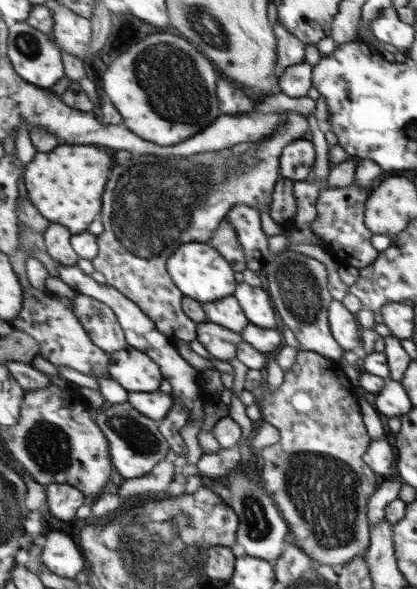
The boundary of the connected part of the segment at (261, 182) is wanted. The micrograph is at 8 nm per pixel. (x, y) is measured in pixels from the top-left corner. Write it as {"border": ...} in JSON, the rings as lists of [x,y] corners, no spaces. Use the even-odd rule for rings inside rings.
{"border":[[[288,111],[288,120],[280,126],[280,130],[274,134],[274,136],[268,136],[266,140],[260,140],[259,143],[245,143],[241,145],[240,155],[241,161],[239,164],[241,165],[229,165],[229,174],[230,176],[222,179],[220,173],[222,172],[223,164],[220,163],[228,154],[224,154],[222,152],[215,153],[204,153],[197,154],[194,156],[167,156],[167,154],[137,154],[131,162],[133,162],[133,166],[117,166],[117,170],[113,170],[113,182],[109,182],[109,192],[105,194],[105,210],[103,210],[103,220],[105,225],[105,230],[98,236],[100,243],[100,253],[92,260],[94,262],[95,268],[97,271],[104,274],[106,278],[106,282],[111,286],[117,287],[124,295],[127,295],[130,299],[133,299],[145,314],[149,315],[149,318],[153,319],[153,322],[156,322],[157,328],[163,333],[166,334],[174,343],[175,338],[178,340],[183,340],[185,342],[193,342],[193,340],[198,340],[198,323],[196,323],[192,318],[189,318],[189,315],[184,311],[183,300],[184,294],[182,290],[179,290],[179,287],[176,285],[176,282],[172,279],[171,274],[168,272],[168,260],[169,257],[173,256],[173,253],[176,250],[179,250],[181,246],[185,246],[188,243],[192,242],[200,242],[207,243],[212,238],[215,232],[219,230],[221,221],[227,216],[230,210],[235,205],[247,205],[257,210],[261,210],[261,208],[271,209],[273,193],[276,190],[276,185],[280,180],[280,156],[283,154],[284,149],[291,143],[295,142],[297,139],[303,139],[309,130],[309,122],[307,122],[307,117],[299,115],[297,112]]]}

